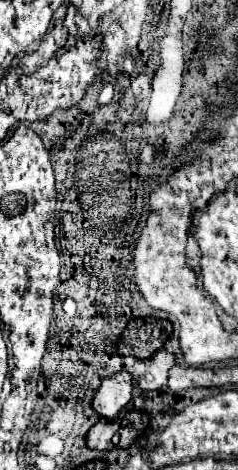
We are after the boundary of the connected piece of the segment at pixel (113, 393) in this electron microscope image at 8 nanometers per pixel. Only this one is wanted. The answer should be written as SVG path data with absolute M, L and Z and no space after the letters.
M117 372L115 376L101 380L101 386L95 390L91 406L99 416L113 420L131 400L131 390L133 390L131 374Z

